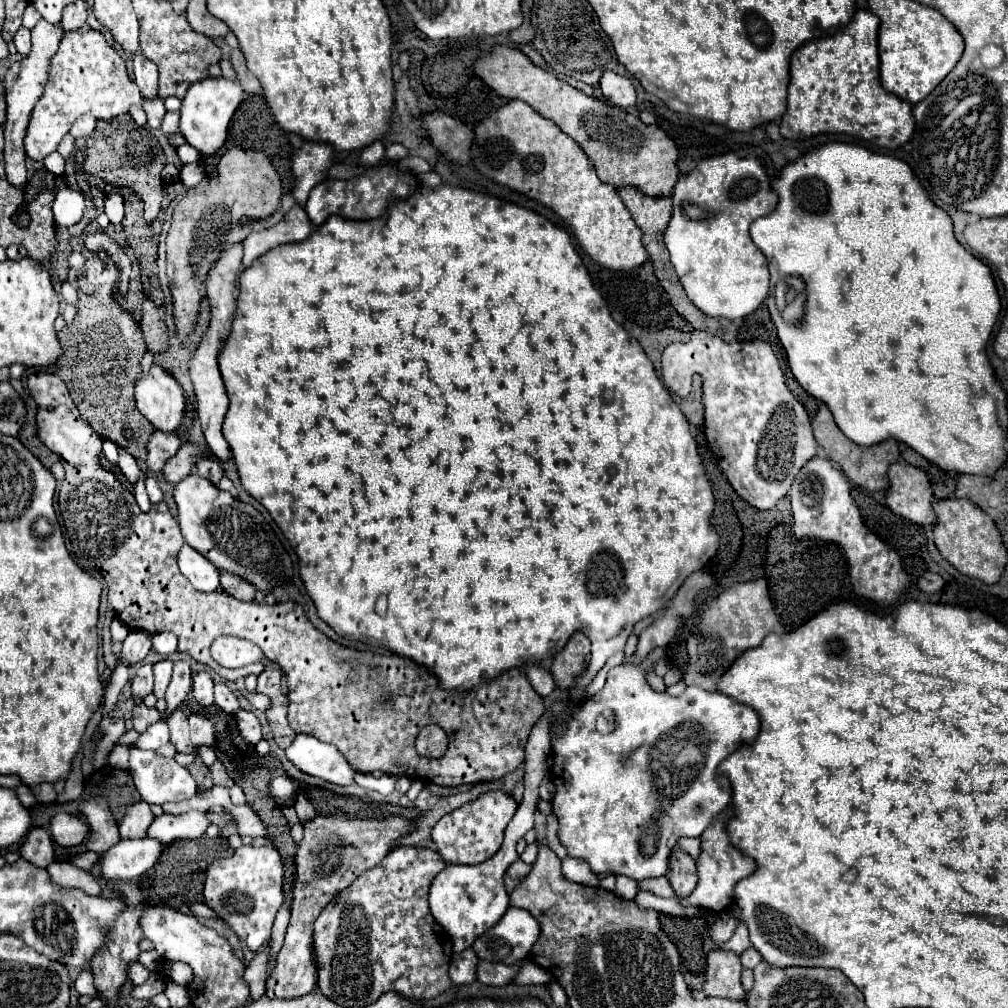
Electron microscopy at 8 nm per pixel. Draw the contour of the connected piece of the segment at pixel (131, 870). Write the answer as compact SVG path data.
M154 838L120 840L106 854L100 856L102 876L106 880L132 880L146 874L160 858L162 842Z

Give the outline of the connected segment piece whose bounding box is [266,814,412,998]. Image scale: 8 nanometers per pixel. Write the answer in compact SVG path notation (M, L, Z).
M342 814L316 816L304 824L304 840L296 850L298 858L298 882L294 888L292 918L276 956L276 966L268 978L268 998L300 998L316 986L316 964L312 962L314 942L314 920L326 908L330 900L346 890L362 872L382 862L392 850L392 844L410 830L412 822L406 818L388 820L356 820Z

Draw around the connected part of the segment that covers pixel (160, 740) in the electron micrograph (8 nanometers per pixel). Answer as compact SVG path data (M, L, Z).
M158 720L154 722L152 726L146 728L146 732L142 732L138 736L138 740L134 742L136 748L140 750L158 750L160 746L164 746L166 742L170 740L170 734L168 734L168 726L164 720Z

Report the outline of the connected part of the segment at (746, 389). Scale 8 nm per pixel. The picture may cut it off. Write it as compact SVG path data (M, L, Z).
M696 330L690 342L670 344L662 354L662 382L666 386L668 378L684 374L700 374L704 378L704 434L712 452L718 456L718 464L728 482L750 506L758 510L772 510L778 500L788 494L798 470L818 454L818 442L812 434L810 418L804 406L786 388L784 374L772 348L760 340L728 344L710 332Z

